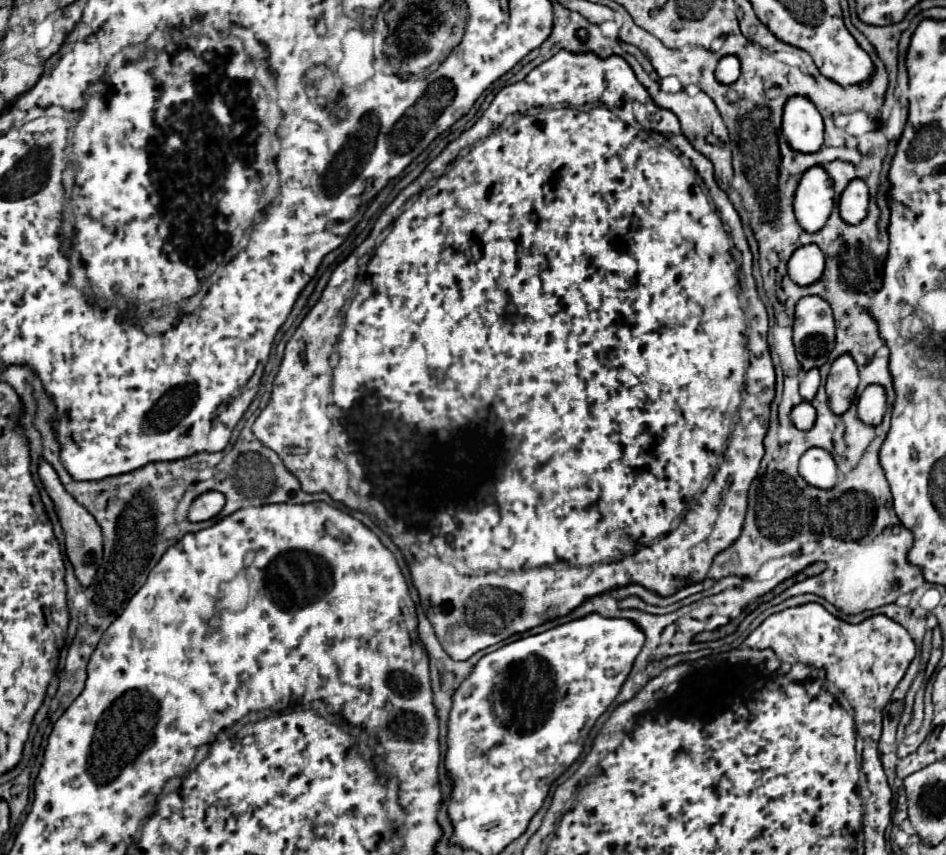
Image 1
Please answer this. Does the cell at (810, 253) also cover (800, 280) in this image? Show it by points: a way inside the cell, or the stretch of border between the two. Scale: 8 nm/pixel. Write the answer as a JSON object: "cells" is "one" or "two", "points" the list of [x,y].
{"cells":"one","points":[[801,267]]}

